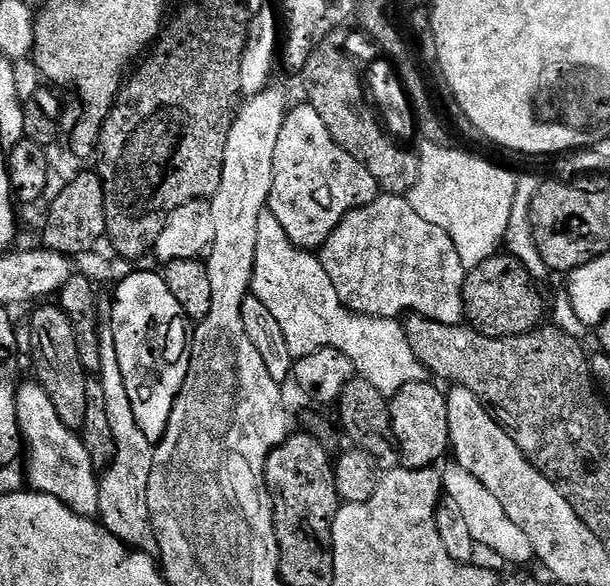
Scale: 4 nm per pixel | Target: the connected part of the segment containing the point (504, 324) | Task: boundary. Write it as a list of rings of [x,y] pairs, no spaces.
[[[496,254],[480,266],[469,269],[462,287],[462,311],[469,327],[481,336],[493,340],[509,336],[523,336],[543,323],[544,298],[536,298],[536,308],[530,296],[530,287],[536,283],[535,277],[514,256]]]

